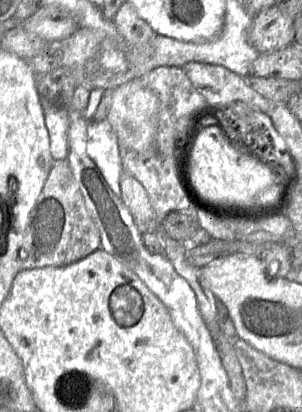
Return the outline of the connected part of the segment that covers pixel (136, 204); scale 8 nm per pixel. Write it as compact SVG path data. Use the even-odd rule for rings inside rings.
M122 171L120 186L121 199L129 209L140 233L156 232L156 215L142 184Z

